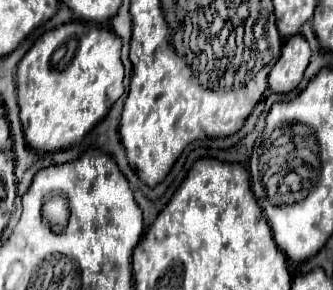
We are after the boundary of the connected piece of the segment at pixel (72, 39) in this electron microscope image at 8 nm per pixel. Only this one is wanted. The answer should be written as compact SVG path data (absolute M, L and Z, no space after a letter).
M69 22L45 32L33 48L23 56L17 68L17 90L21 124L25 138L33 150L57 152L83 140L83 136L109 112L109 108L123 96L123 64L121 64L121 38L109 28L93 22Z

